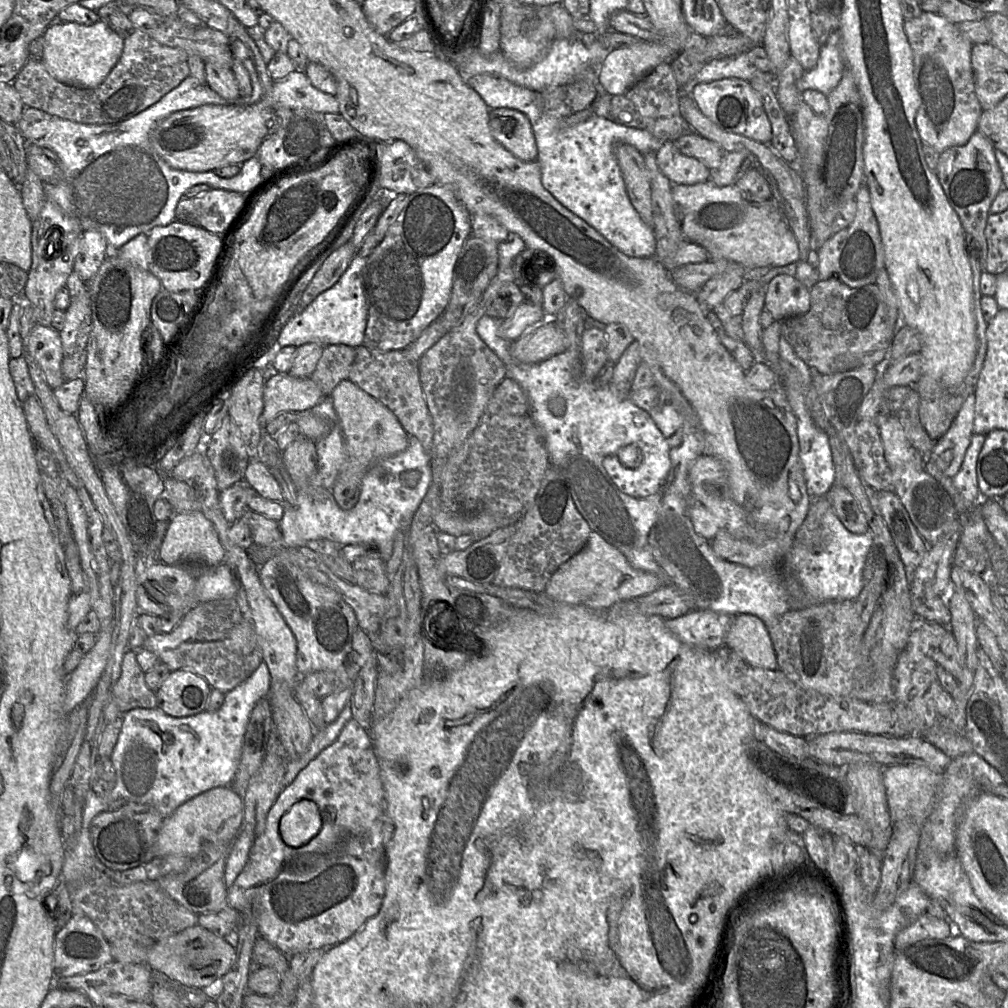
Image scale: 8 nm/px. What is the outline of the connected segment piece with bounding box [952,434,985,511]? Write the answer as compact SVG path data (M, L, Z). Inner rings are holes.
M972 435L962 465L959 471L952 477L952 483L964 502L962 506L963 511L976 507L982 499L977 483L976 462L984 441L984 435Z

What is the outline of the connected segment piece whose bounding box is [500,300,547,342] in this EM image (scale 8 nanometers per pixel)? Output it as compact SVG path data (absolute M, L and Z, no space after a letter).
M525 300L512 316L502 322L500 334L506 340L514 342L527 330L541 323L545 317L547 316L542 306L534 305Z

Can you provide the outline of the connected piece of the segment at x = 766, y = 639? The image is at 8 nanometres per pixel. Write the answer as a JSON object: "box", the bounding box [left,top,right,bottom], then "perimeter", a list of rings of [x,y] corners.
{"box":[724,614,777,669],"perimeter":[[[750,614],[735,616],[724,645],[754,667],[777,669],[776,653],[766,625]]]}

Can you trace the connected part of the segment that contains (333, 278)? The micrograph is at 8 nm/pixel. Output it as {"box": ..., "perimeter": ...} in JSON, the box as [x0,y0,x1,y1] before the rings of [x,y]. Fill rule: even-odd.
{"box":[298,241,356,311],"perimeter":[[[349,241],[333,251],[322,263],[316,275],[304,291],[298,307],[299,311],[310,305],[317,296],[331,288],[341,277],[355,256],[356,249]]]}

